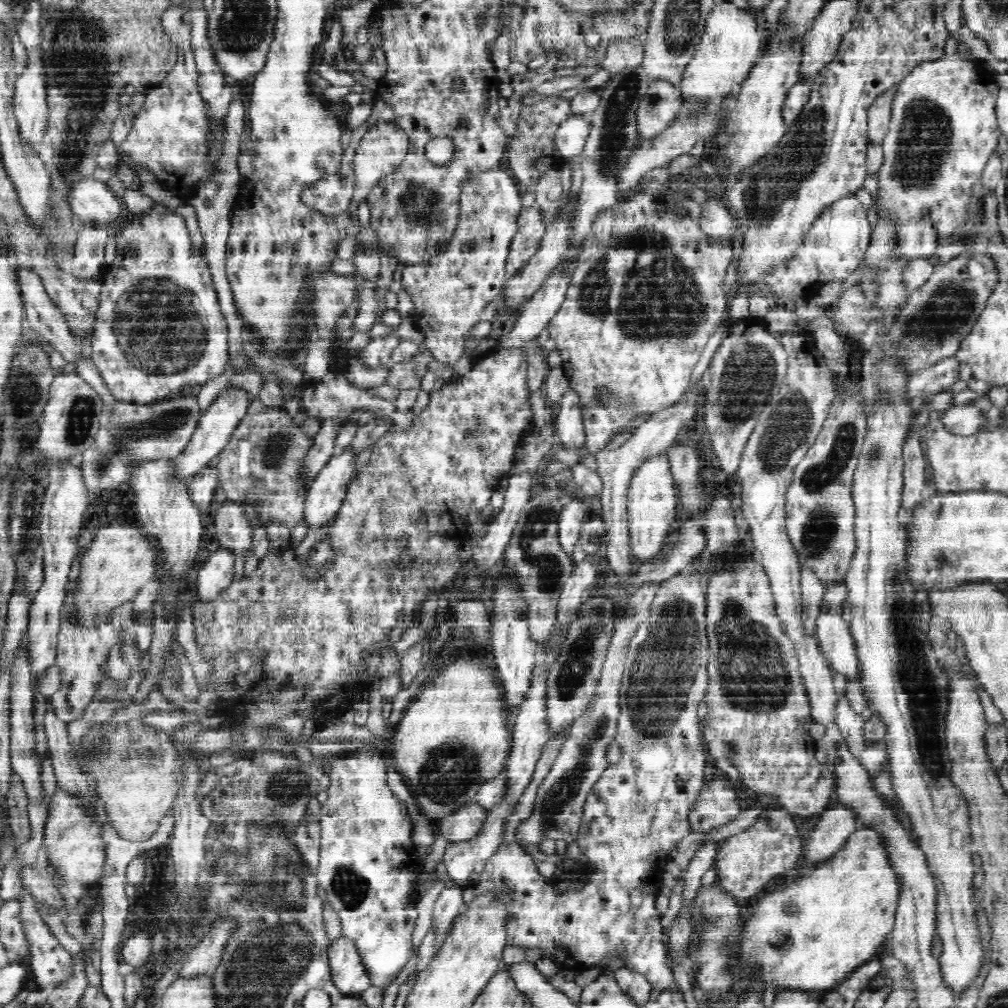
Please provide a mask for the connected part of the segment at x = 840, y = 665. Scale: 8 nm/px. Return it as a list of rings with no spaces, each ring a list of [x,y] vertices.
[[[825,602],[823,611],[817,618],[816,636],[832,670],[842,674],[846,682],[861,682],[864,666],[858,658],[851,623],[845,622],[841,616],[830,616]]]

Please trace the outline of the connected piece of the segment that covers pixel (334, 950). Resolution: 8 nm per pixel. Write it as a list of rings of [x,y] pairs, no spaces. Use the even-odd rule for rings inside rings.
[[[341,937],[332,941],[327,949],[327,961],[332,985],[339,993],[353,996],[371,987],[358,950],[350,939]]]

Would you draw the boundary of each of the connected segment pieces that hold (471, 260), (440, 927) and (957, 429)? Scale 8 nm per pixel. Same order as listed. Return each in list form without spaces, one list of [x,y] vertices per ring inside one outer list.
[[[505,166],[488,167],[487,170],[471,171],[458,182],[458,228],[449,241],[442,242],[435,254],[420,258],[416,264],[405,264],[402,270],[401,288],[405,290],[414,305],[415,324],[424,333],[423,343],[440,363],[452,366],[463,355],[469,330],[480,321],[492,321],[504,282],[508,278],[505,264],[510,244],[517,230],[517,220],[523,211],[522,194]]]
[[[446,887],[440,894],[439,897],[436,900],[436,903],[434,904],[433,910],[432,910],[432,919],[431,919],[431,930],[434,934],[434,937],[437,941],[437,954],[438,956],[438,950],[442,948],[442,944],[444,944],[444,940],[446,940],[446,936],[452,932],[452,928],[454,926],[454,923],[456,923],[459,915],[459,907],[460,907],[460,887]]]
[[[953,403],[940,419],[952,433],[960,435],[975,434],[988,422],[986,412],[980,410],[973,403]]]

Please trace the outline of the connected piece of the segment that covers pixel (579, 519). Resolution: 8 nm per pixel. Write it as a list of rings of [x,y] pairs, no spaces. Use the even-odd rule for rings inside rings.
[[[575,498],[570,504],[561,506],[558,520],[556,520],[558,525],[558,540],[561,547],[569,555],[572,555],[573,550],[577,547],[578,536],[586,513],[587,508],[580,498]]]

